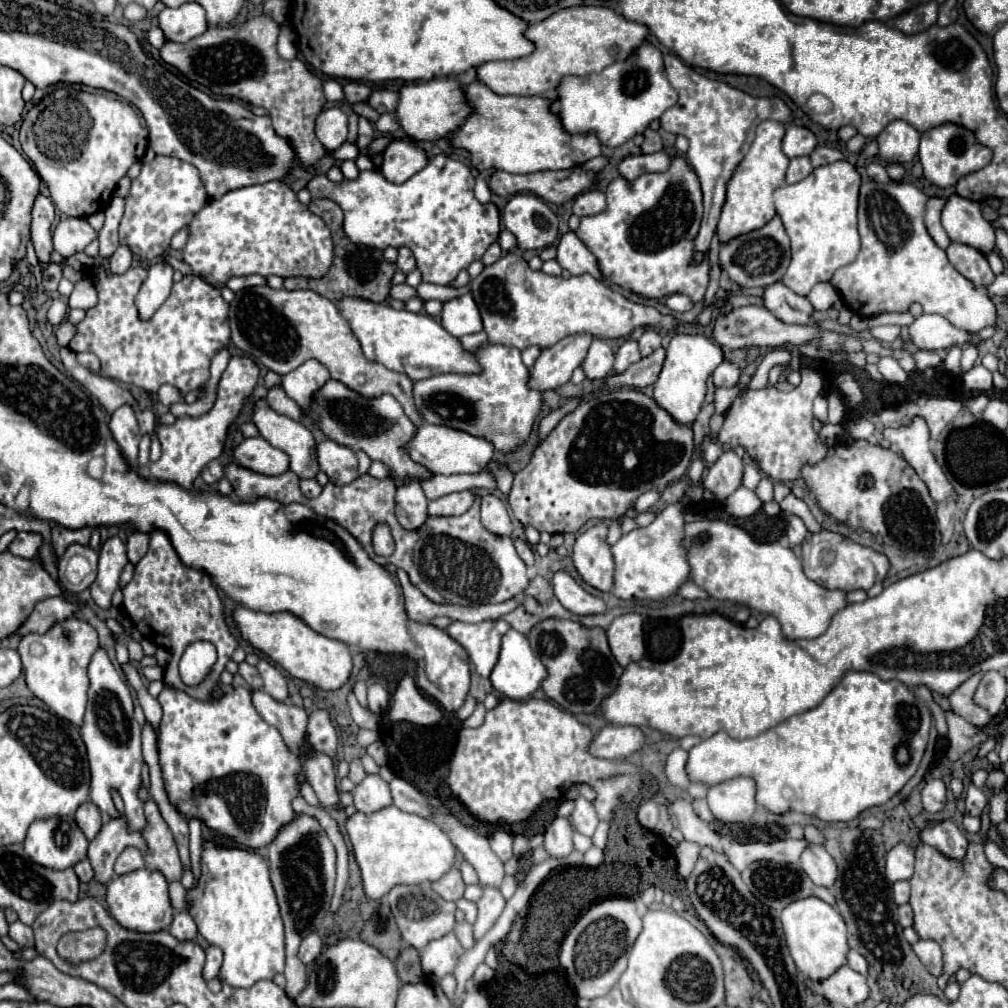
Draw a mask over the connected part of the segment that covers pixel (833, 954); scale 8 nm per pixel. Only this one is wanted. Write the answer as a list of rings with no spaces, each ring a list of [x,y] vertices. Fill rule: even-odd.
[[[809,897],[809,899],[797,899],[789,903],[789,907],[781,911],[781,923],[795,965],[809,979],[821,981],[833,975],[841,965],[845,965],[845,957],[849,951],[847,925],[841,919],[841,915],[835,911],[835,907],[831,907],[823,899]]]

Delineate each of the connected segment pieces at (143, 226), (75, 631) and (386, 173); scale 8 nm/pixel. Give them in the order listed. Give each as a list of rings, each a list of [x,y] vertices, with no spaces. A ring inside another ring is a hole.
[[[157,155],[151,163],[143,163],[137,179],[131,181],[131,191],[125,198],[125,210],[119,225],[119,240],[129,245],[141,261],[153,261],[169,251],[171,237],[189,225],[193,215],[207,205],[209,195],[201,183],[199,171],[181,159]]]
[[[69,617],[63,621],[57,621],[45,635],[25,635],[19,641],[19,655],[23,661],[25,681],[27,687],[33,691],[37,699],[41,699],[49,711],[55,715],[71,721],[73,725],[83,723],[85,703],[87,703],[87,665],[97,651],[97,631],[85,623],[83,619]]]
[[[393,141],[383,151],[383,177],[391,183],[405,183],[427,165],[425,153],[407,141]]]

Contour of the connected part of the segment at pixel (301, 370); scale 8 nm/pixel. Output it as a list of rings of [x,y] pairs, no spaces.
[[[307,359],[301,367],[293,369],[283,377],[285,393],[301,407],[307,409],[311,403],[311,395],[329,379],[329,371],[317,359]]]

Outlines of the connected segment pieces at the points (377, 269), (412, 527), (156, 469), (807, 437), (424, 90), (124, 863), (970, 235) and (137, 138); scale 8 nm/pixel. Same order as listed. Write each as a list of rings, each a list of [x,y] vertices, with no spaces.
[[[313,199],[309,203],[309,209],[319,215],[325,225],[331,229],[333,235],[333,265],[327,271],[327,275],[323,275],[321,279],[311,279],[311,277],[287,277],[285,279],[285,289],[313,289],[315,293],[331,299],[331,301],[339,301],[345,295],[353,295],[353,297],[365,297],[365,299],[373,299],[375,303],[385,303],[385,299],[389,297],[389,289],[391,289],[391,279],[397,271],[395,263],[389,263],[383,257],[381,249],[373,249],[373,247],[365,247],[365,245],[357,245],[353,243],[345,231],[343,231],[343,211],[337,203],[333,203],[331,199]]]
[[[409,481],[397,487],[395,495],[395,515],[401,527],[407,531],[417,531],[427,519],[427,497],[417,481]]]
[[[231,357],[221,381],[219,381],[219,391],[217,391],[217,401],[215,407],[201,417],[185,417],[185,419],[177,419],[173,425],[161,425],[157,429],[157,437],[159,441],[163,439],[163,453],[161,459],[149,465],[151,471],[151,479],[155,481],[171,481],[181,485],[185,491],[193,491],[193,481],[197,479],[199,471],[211,461],[217,459],[221,455],[221,447],[225,443],[227,437],[227,429],[231,425],[231,421],[239,415],[245,397],[251,395],[255,383],[259,377],[259,369],[257,365],[249,359],[249,357]]]
[[[801,367],[801,383],[785,393],[775,387],[741,393],[727,415],[719,441],[731,447],[745,447],[759,467],[775,481],[793,481],[805,463],[817,463],[825,457],[827,447],[813,431],[813,399],[823,392],[823,379],[815,369]]]
[[[433,79],[423,83],[403,85],[399,89],[399,103],[395,109],[395,119],[401,129],[417,139],[417,141],[437,141],[449,133],[453,133],[465,117],[471,113],[469,105],[463,99],[463,85],[455,79]]]
[[[127,847],[115,861],[115,873],[117,875],[125,875],[125,873],[137,871],[141,867],[143,867],[143,855],[135,847]]]
[[[951,195],[943,207],[941,223],[955,243],[965,243],[981,253],[991,253],[995,249],[995,231],[981,215],[979,203]]]
[[[57,89],[47,99],[55,99],[47,107],[37,107],[37,119],[25,117],[21,125],[21,145],[25,155],[35,163],[37,173],[47,183],[55,207],[69,217],[89,217],[97,211],[105,211],[111,203],[119,179],[127,169],[145,155],[147,129],[141,125],[137,111],[119,99],[105,97],[101,93],[89,93],[81,89]]]

